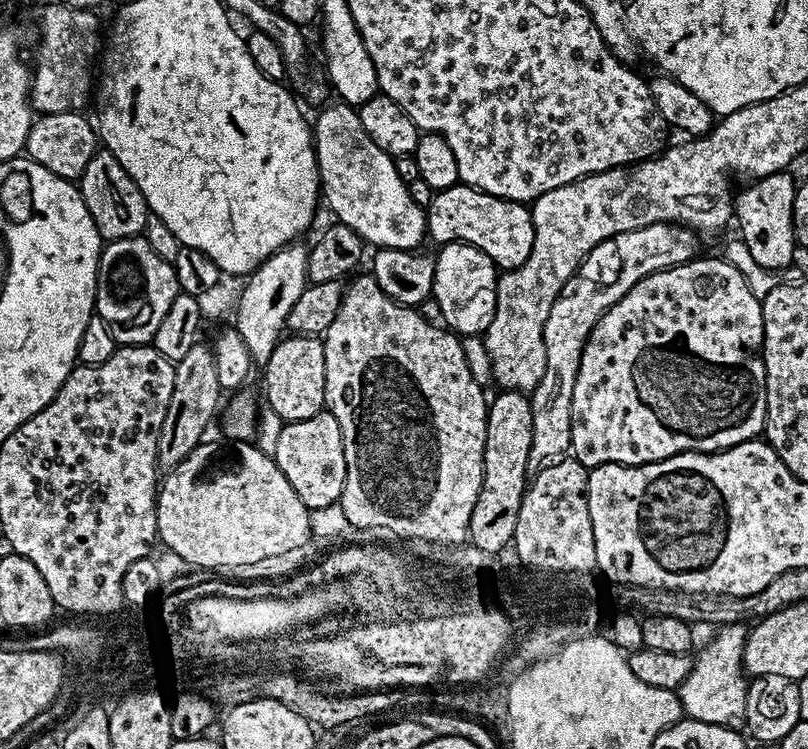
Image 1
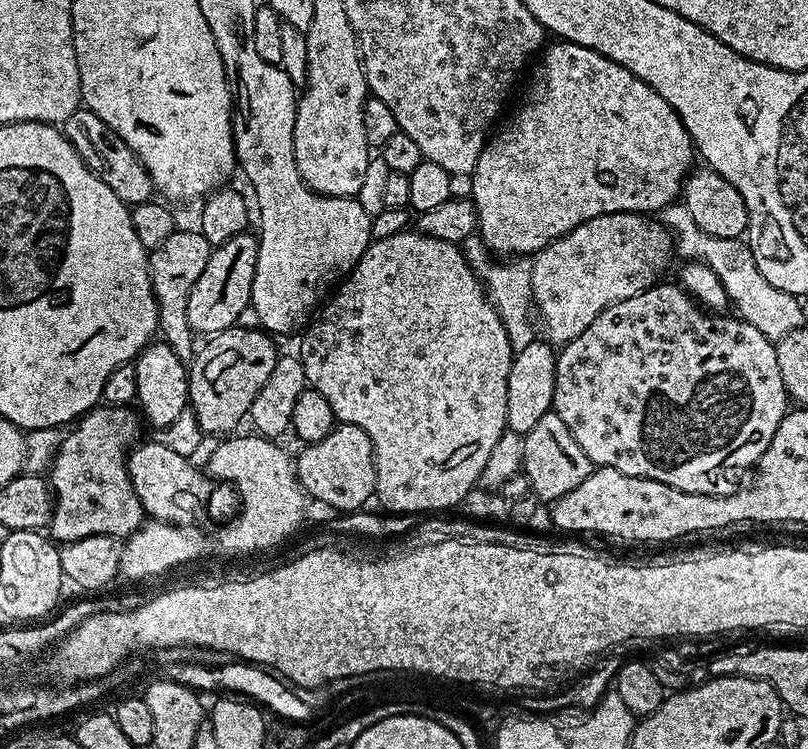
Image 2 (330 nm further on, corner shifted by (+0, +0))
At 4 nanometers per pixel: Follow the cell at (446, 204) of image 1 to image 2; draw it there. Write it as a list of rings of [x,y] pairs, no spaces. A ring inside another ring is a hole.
[[[571,42],[552,43],[543,49],[544,61],[540,64],[540,73],[537,74],[536,81],[532,84],[532,93],[529,94],[528,101],[517,110],[516,117],[500,133],[497,131],[485,144],[476,163],[476,169],[470,174],[473,180],[473,192],[470,199],[476,205],[478,235],[484,241],[485,247],[493,253],[508,251],[512,251],[512,254],[539,253],[541,248],[557,240],[559,236],[565,236],[567,232],[574,230],[582,222],[590,218],[598,218],[607,212],[659,213],[681,195],[685,179],[693,167],[692,135],[684,129],[680,116],[672,109],[670,102],[662,98],[662,94],[658,94],[649,84],[642,82],[634,74],[630,74],[630,70],[626,70],[620,64],[615,64],[610,58],[594,50]]]

